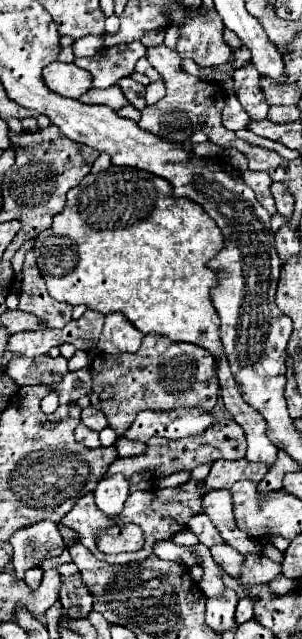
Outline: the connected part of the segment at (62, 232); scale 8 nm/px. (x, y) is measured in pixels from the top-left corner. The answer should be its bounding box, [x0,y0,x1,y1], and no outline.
[34,166,278,468]

